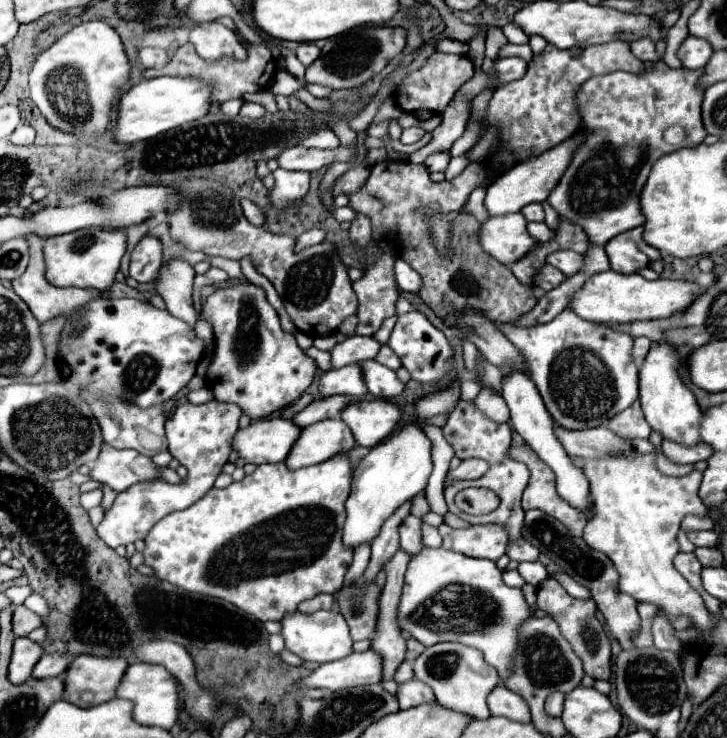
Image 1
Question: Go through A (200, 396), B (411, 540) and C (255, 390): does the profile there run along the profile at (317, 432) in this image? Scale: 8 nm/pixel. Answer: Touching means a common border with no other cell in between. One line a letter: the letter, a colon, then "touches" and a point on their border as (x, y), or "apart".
A: apart
B: apart
C: apart

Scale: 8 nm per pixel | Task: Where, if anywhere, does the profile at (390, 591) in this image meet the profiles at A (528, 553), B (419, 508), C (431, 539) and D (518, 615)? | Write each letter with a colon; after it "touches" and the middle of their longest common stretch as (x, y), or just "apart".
A: apart
B: apart
C: apart
D: touches (401, 595)

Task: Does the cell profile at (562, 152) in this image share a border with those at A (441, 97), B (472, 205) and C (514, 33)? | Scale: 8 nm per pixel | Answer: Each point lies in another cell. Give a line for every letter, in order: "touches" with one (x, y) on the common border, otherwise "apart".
A: apart
B: touches (484, 204)
C: apart

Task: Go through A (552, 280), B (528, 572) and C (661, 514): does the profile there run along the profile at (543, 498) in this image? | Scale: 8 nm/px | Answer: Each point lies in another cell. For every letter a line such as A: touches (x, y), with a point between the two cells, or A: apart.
A: apart
B: apart
C: touches (583, 528)

